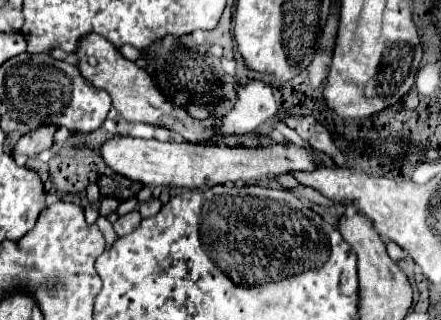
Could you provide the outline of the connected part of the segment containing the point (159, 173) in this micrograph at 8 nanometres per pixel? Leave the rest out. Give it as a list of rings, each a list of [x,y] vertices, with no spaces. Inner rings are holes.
[[[112,137],[104,141],[98,149],[104,163],[114,171],[132,181],[160,185],[160,187],[186,187],[186,189],[206,189],[218,183],[234,181],[272,181],[280,173],[288,171],[312,171],[318,165],[314,151],[288,145],[272,145],[260,149],[244,147],[216,147],[216,145],[192,145],[182,143],[162,143],[156,139],[136,139],[136,137]]]

